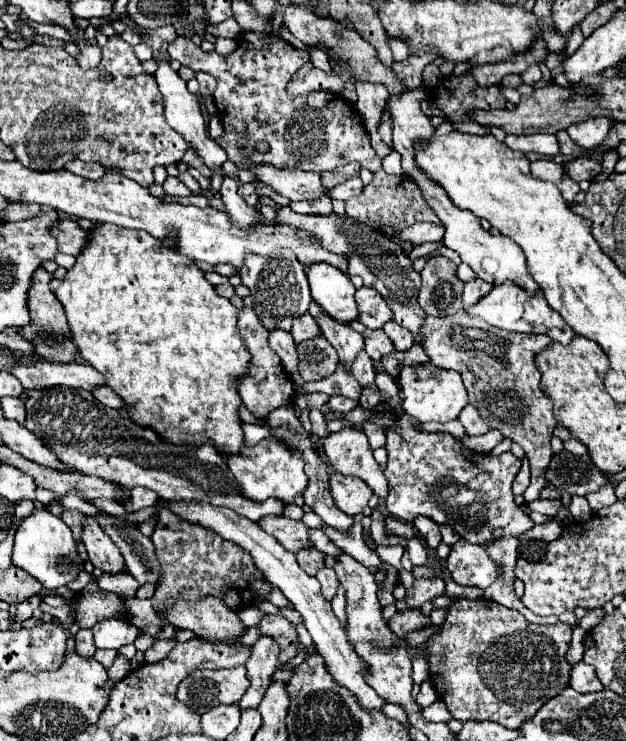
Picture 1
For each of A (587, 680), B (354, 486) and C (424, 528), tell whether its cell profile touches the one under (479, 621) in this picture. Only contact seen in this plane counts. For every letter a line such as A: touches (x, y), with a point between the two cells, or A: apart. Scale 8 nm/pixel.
A: touches (569, 674)
B: apart
C: apart

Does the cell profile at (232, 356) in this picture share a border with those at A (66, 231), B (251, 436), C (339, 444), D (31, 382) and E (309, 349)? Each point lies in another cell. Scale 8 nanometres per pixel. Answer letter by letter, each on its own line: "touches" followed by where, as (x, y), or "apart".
A: touches (86, 245)
B: touches (243, 433)
C: apart
D: touches (97, 371)
E: apart

